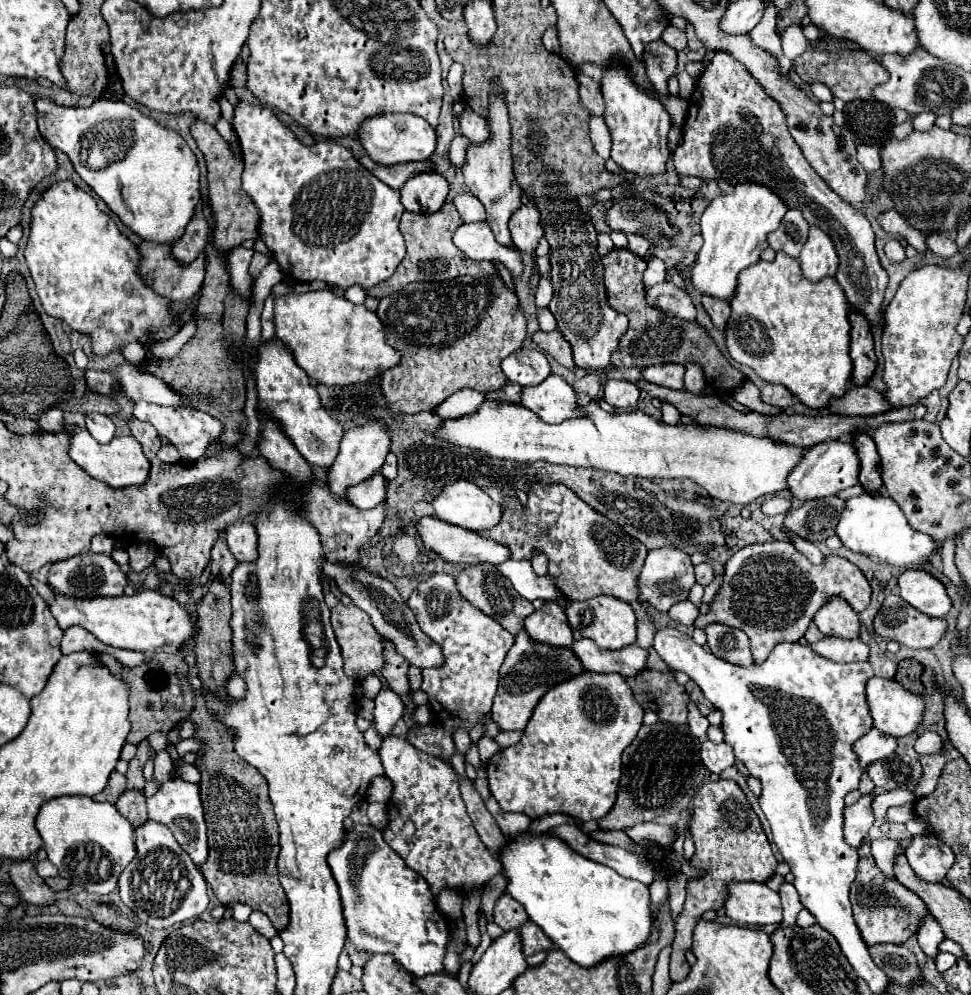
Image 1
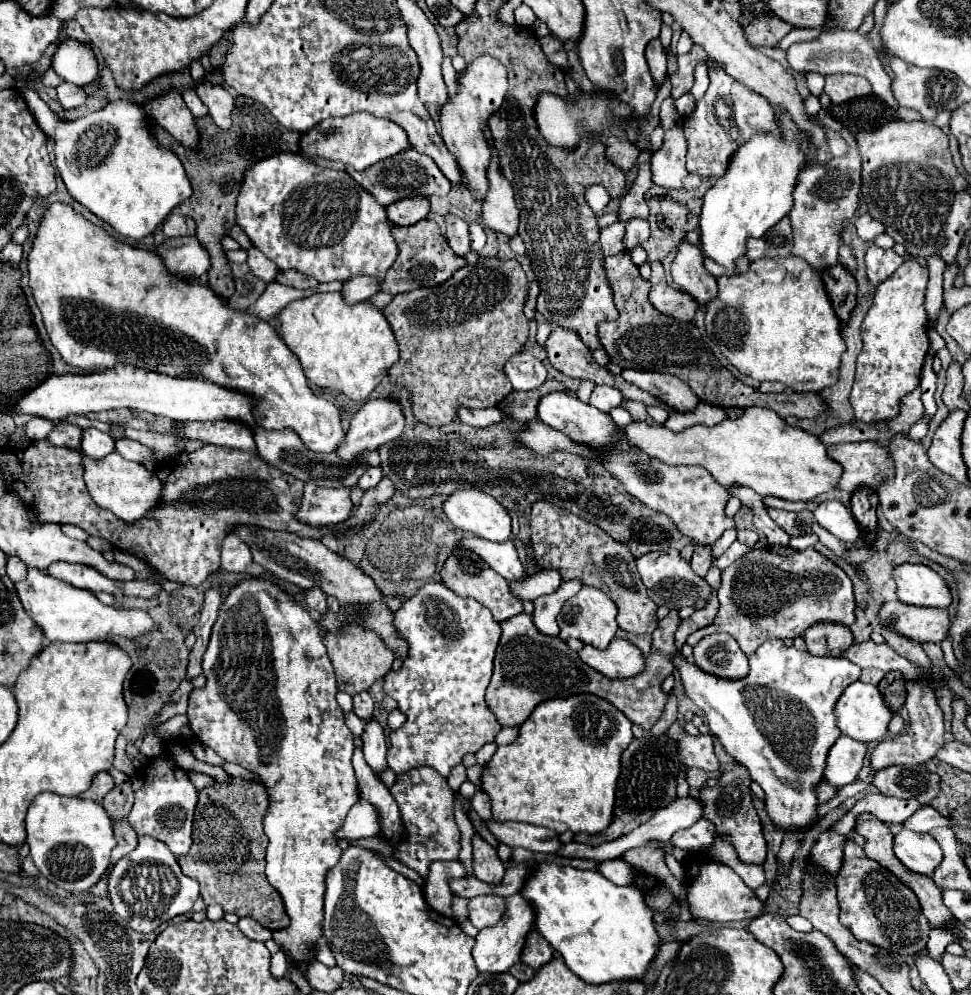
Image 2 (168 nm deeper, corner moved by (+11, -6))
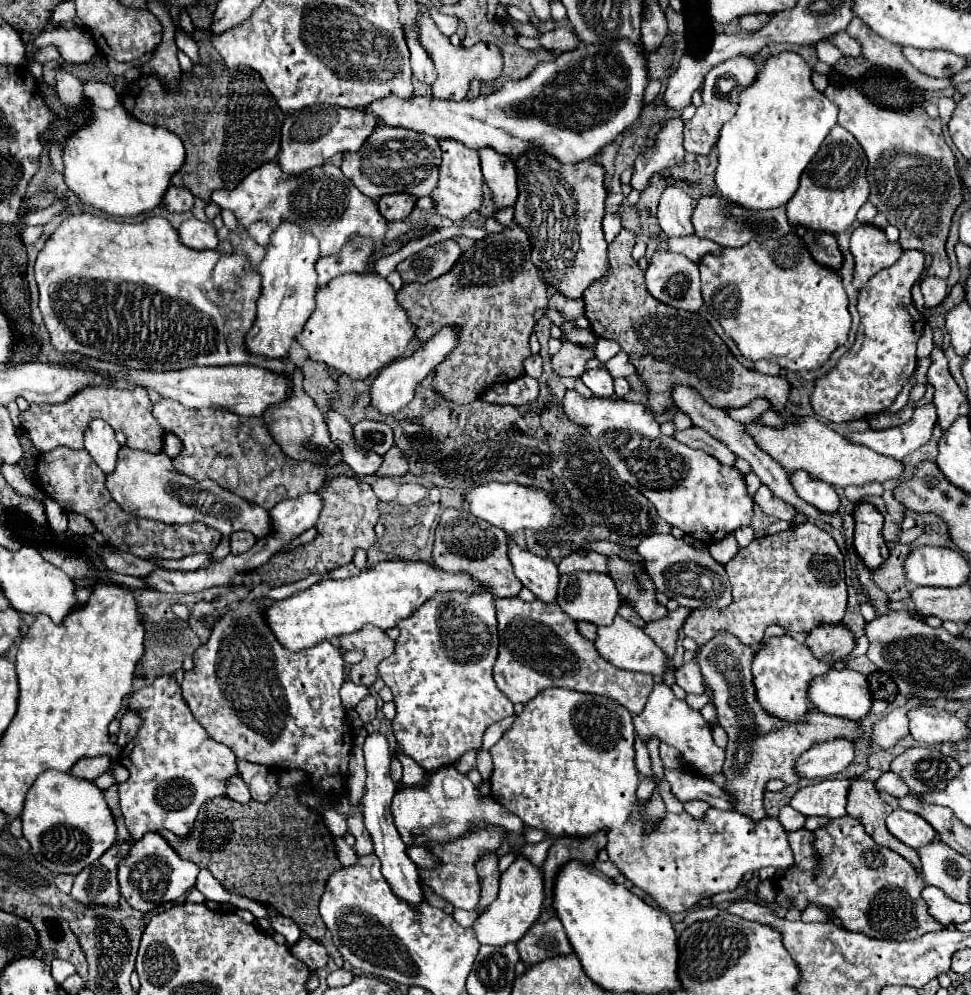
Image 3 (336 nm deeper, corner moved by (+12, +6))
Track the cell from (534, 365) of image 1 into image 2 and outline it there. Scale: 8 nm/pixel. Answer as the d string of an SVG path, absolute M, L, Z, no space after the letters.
M520 352L520 354L512 356L504 364L504 372L506 372L508 380L512 382L514 390L522 390L522 392L534 390L534 388L542 386L546 380L544 364L530 352Z

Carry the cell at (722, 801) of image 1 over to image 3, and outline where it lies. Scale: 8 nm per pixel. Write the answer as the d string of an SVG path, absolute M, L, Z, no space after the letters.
M717 634L697 652L701 674L713 688L713 704L719 712L719 724L729 736L727 760L723 766L723 774L729 780L725 790L735 794L737 812L747 814L753 820L761 820L765 818L763 792L769 780L779 776L785 784L799 782L801 778L795 776L793 764L805 750L809 750L817 742L827 742L835 738L847 738L851 742L857 742L859 738L863 738L863 730L859 722L851 722L849 718L835 718L823 712L807 712L803 722L787 722L767 714L767 710L763 712L759 700L755 698L751 658L753 652L731 634Z

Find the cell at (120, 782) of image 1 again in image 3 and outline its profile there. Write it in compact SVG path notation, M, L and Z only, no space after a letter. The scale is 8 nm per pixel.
M105 754L103 756L95 756L95 758L81 758L77 762L77 766L73 766L69 772L73 776L79 776L79 778L85 778L85 780L93 782L97 776L107 772L109 764L111 764L111 758L107 758Z

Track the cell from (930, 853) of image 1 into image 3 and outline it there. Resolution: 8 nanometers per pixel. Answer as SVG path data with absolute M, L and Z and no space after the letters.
M901 808L893 810L887 816L887 828L895 838L899 838L903 844L911 848L921 848L937 836L931 824L925 822L919 814L911 814Z

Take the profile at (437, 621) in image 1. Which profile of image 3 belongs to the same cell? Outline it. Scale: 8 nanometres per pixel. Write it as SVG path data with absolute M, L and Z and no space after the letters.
M435 594L411 618L399 622L399 638L395 654L379 664L379 676L393 692L397 716L393 732L403 752L411 756L423 770L437 770L455 764L467 750L479 750L487 726L513 714L511 700L495 686L493 664L497 658L497 618L491 594Z

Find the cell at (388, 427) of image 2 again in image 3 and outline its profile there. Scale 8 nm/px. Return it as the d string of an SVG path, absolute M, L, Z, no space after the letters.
M445 326L445 330L439 330L437 334L433 334L425 344L421 344L411 356L407 358L397 358L395 362L391 362L389 366L385 366L379 376L375 378L373 386L371 386L371 404L383 412L383 414L393 414L397 410L401 410L403 406L407 406L413 400L413 392L415 386L437 368L437 364L441 364L447 354L451 350L455 350L457 346L457 338L459 338L459 326Z

